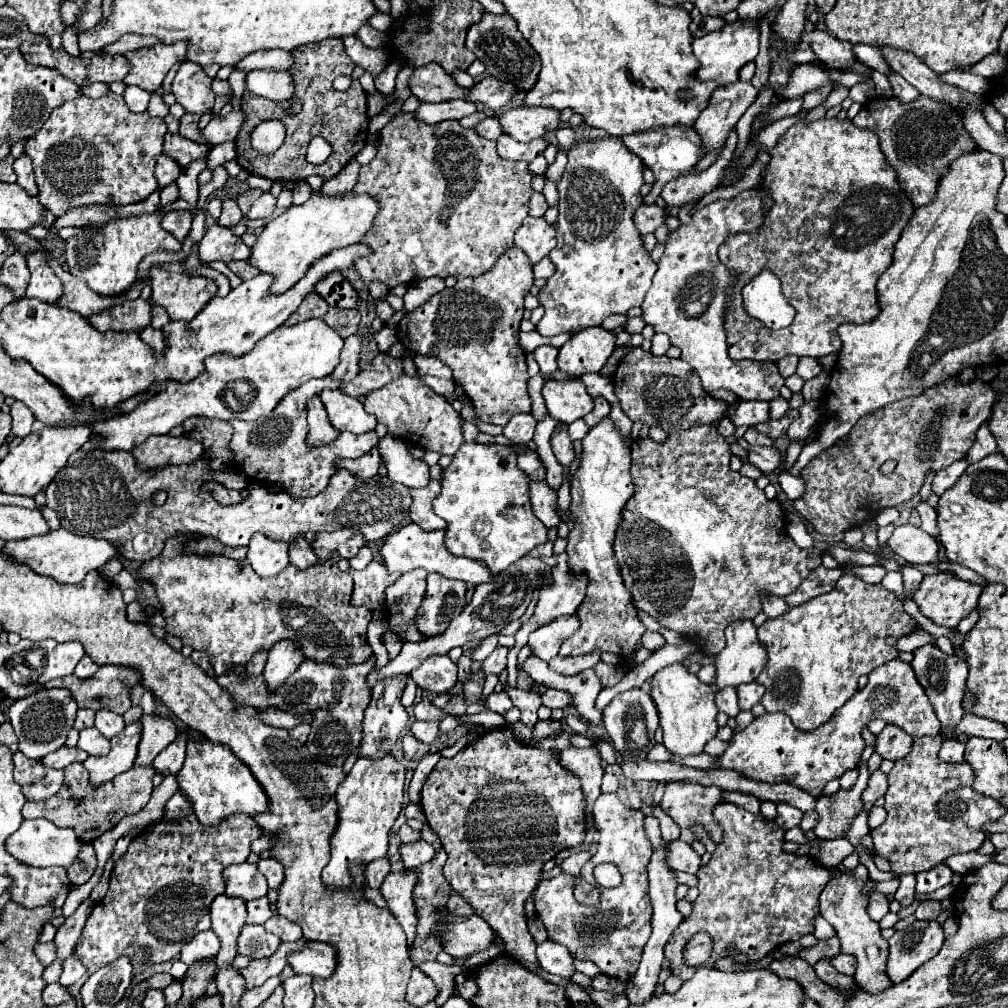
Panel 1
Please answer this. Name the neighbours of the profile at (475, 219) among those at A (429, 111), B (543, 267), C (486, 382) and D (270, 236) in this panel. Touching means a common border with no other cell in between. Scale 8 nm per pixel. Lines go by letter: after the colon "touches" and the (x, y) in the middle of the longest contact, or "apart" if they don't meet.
A: touches (432, 123)
B: apart
C: touches (487, 270)
D: touches (376, 211)

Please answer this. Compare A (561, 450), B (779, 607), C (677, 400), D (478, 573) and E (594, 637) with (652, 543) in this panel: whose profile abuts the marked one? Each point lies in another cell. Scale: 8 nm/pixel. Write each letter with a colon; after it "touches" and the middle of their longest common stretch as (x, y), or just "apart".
A: apart
B: touches (769, 595)
C: touches (687, 428)
D: apart
E: touches (617, 528)

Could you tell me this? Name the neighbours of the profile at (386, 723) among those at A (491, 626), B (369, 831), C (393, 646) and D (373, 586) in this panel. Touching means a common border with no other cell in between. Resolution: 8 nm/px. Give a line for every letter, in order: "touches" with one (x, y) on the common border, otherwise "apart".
A: touches (389, 677)
B: touches (374, 759)
C: apart
D: apart

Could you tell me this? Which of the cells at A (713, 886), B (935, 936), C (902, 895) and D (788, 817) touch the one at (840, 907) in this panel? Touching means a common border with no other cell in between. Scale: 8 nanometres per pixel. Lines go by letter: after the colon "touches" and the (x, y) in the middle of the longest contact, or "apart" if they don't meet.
A: touches (823, 888)
B: touches (886, 963)
C: apart
D: apart

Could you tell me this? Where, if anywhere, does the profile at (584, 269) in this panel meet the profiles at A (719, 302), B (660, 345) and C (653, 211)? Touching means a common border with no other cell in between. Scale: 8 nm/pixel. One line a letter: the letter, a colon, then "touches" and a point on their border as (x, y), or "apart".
A: touches (650, 285)
B: apart
C: touches (634, 223)

